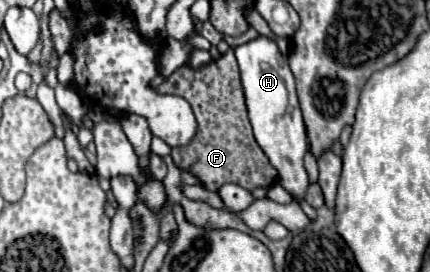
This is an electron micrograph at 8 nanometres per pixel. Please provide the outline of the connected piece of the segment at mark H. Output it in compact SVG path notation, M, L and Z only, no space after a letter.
M258 35L256 39L234 47L234 55L238 59L242 75L246 109L254 129L254 139L266 153L272 167L278 171L280 177L278 183L292 195L292 201L300 203L306 197L306 189L310 185L304 169L304 155L308 151L308 141L302 111L294 89L294 77L286 65L286 57L280 53L278 45L266 35Z

